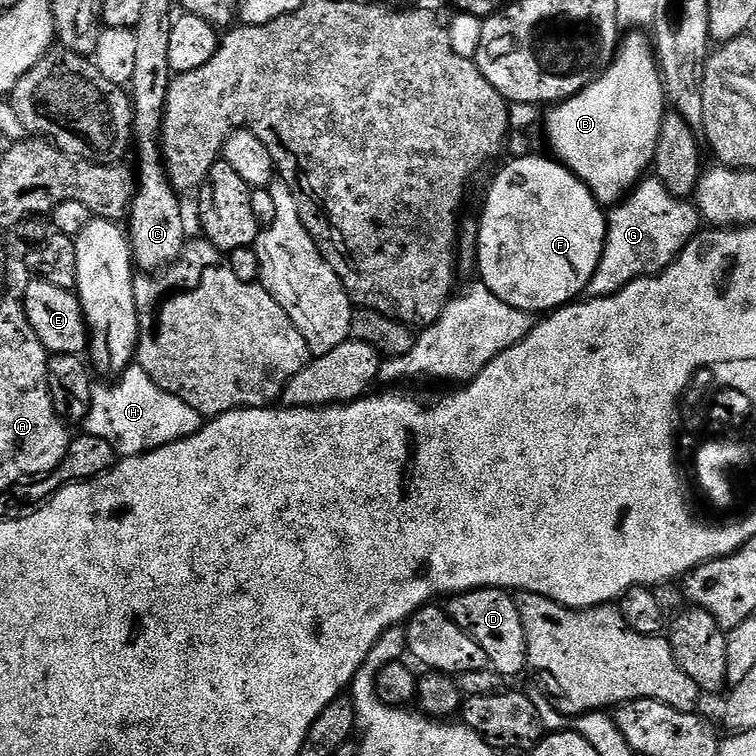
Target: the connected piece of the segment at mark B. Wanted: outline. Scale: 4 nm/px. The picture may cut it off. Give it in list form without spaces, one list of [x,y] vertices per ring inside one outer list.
[[[632,30],[632,32],[623,37],[621,39],[617,49],[616,55],[611,64],[608,65],[607,68],[604,69],[603,72],[600,73],[596,79],[591,80],[591,82],[582,89],[582,91],[576,95],[570,97],[568,100],[562,100],[559,104],[555,105],[551,109],[552,112],[547,113],[546,116],[546,124],[548,120],[548,144],[552,147],[551,155],[555,157],[555,159],[559,160],[564,167],[569,168],[575,176],[583,180],[584,185],[588,188],[591,188],[592,193],[596,195],[596,199],[600,201],[601,205],[604,206],[615,206],[620,203],[621,200],[624,199],[625,196],[628,195],[630,189],[645,175],[644,172],[653,167],[655,158],[656,158],[656,143],[658,142],[658,134],[662,130],[662,122],[664,121],[666,115],[666,93],[664,90],[664,77],[660,75],[660,66],[656,59],[656,54],[654,51],[654,44],[651,39],[648,40],[643,36],[643,31],[640,30]]]

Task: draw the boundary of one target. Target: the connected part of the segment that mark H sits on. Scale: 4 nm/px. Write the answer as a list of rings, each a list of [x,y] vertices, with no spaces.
[[[130,366],[125,372],[120,373],[115,382],[108,383],[112,384],[97,383],[93,387],[90,414],[87,420],[83,421],[82,428],[87,435],[110,442],[110,446],[114,446],[117,457],[140,456],[143,452],[158,450],[182,438],[190,438],[206,423],[205,417],[201,416],[198,410],[194,410],[194,406],[186,406],[182,398],[162,390],[162,386],[158,386],[154,378],[150,378],[150,374],[146,374],[146,370],[138,366]]]

